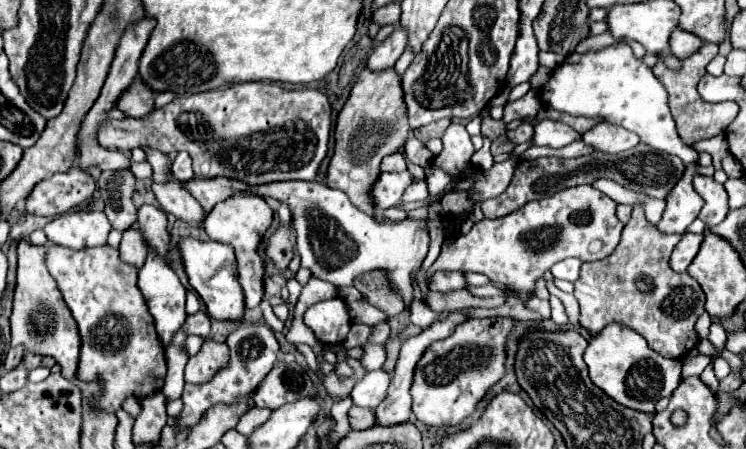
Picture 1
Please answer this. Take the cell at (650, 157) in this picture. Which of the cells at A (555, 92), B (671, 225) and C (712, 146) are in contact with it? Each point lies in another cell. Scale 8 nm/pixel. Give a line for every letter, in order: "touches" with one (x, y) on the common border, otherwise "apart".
A: touches (664, 152)
B: touches (676, 183)
C: apart

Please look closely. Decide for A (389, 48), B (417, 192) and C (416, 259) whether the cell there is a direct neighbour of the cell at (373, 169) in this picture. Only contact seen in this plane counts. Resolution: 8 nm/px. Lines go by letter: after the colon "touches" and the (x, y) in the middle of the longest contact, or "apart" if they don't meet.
A: touches (378, 70)
B: apart
C: touches (349, 199)

